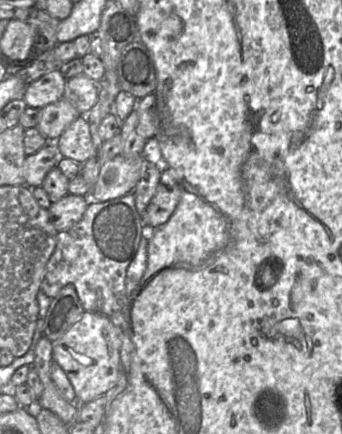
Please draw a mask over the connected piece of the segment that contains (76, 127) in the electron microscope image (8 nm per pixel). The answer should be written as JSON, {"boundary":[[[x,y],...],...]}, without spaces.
{"boundary":[[[80,115],[74,120],[60,135],[56,141],[48,141],[54,143],[60,157],[72,159],[73,161],[83,164],[94,155],[94,146],[90,134],[90,127],[85,115]]]}

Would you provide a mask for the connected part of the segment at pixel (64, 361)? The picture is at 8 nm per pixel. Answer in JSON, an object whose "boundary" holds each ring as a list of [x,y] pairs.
{"boundary":[[[85,311],[59,339],[52,342],[52,359],[66,373],[77,401],[87,403],[104,396],[117,381],[120,372],[121,339],[109,317]]]}

